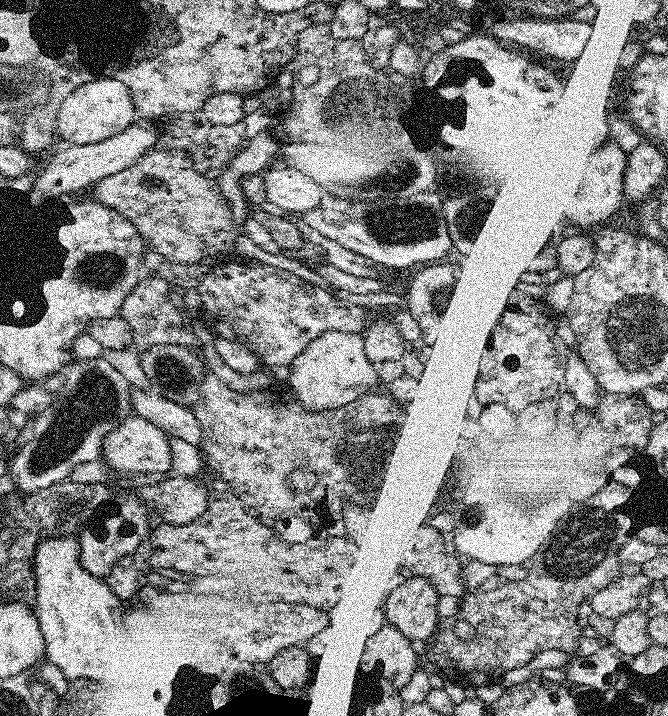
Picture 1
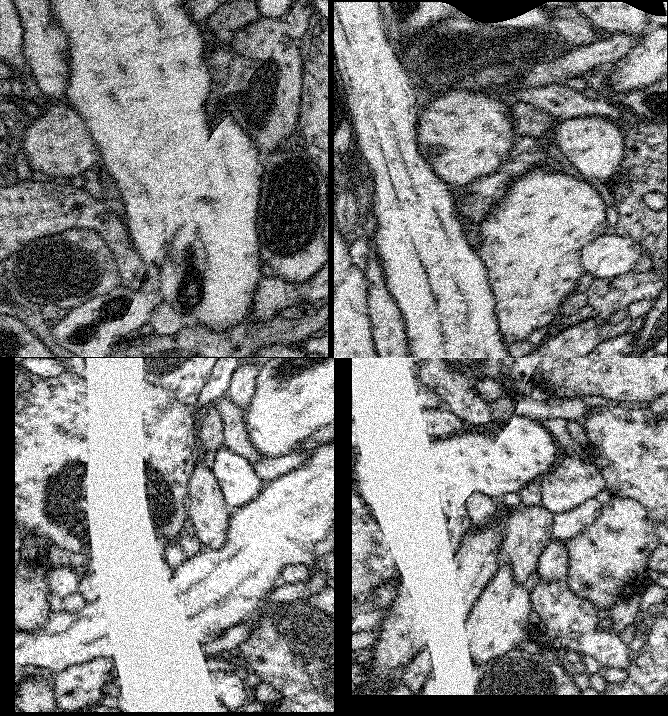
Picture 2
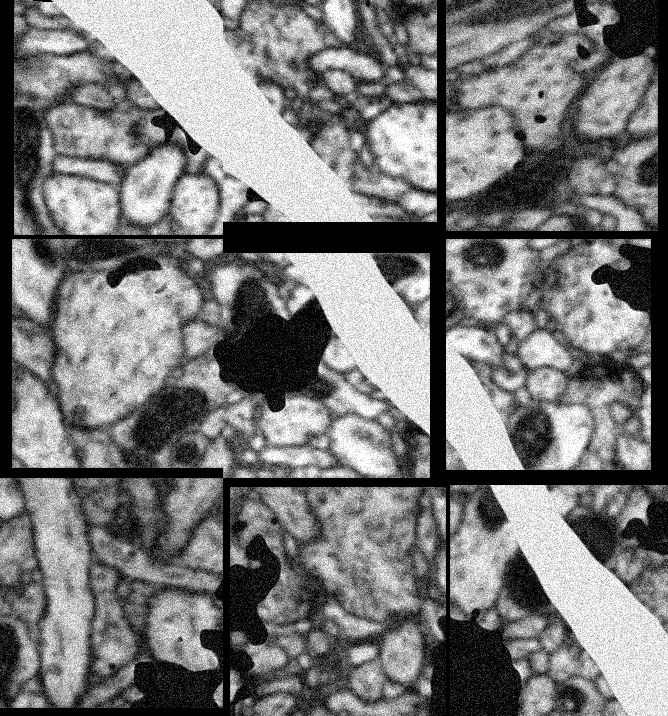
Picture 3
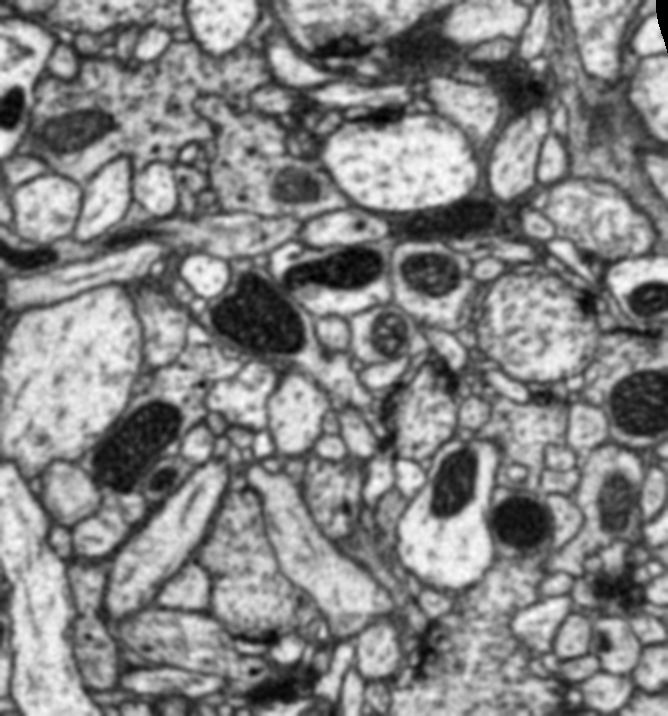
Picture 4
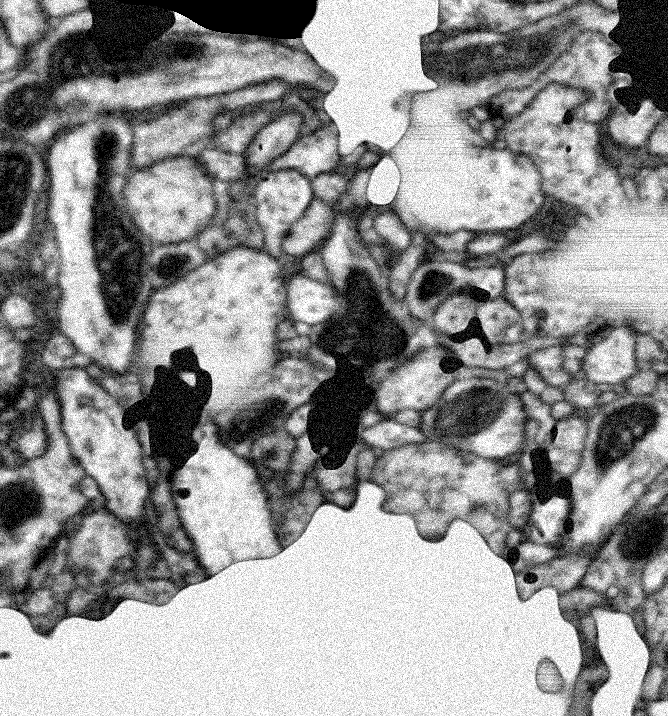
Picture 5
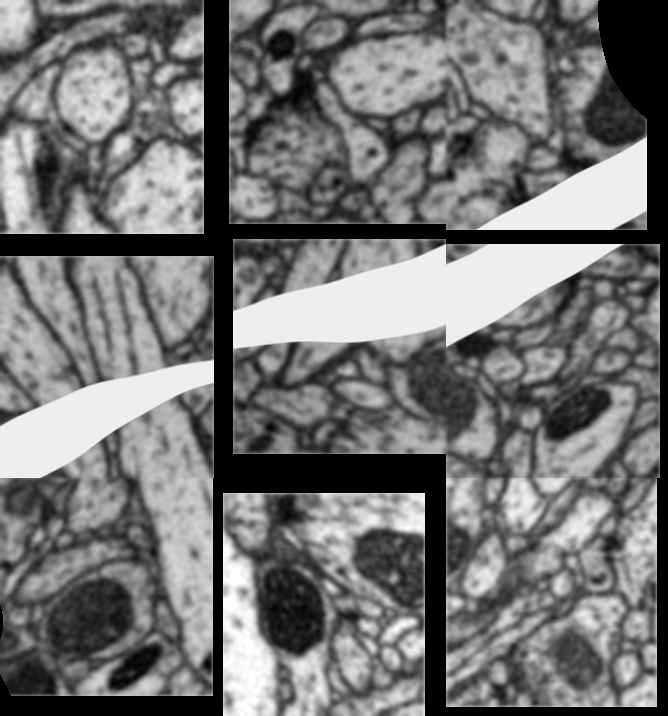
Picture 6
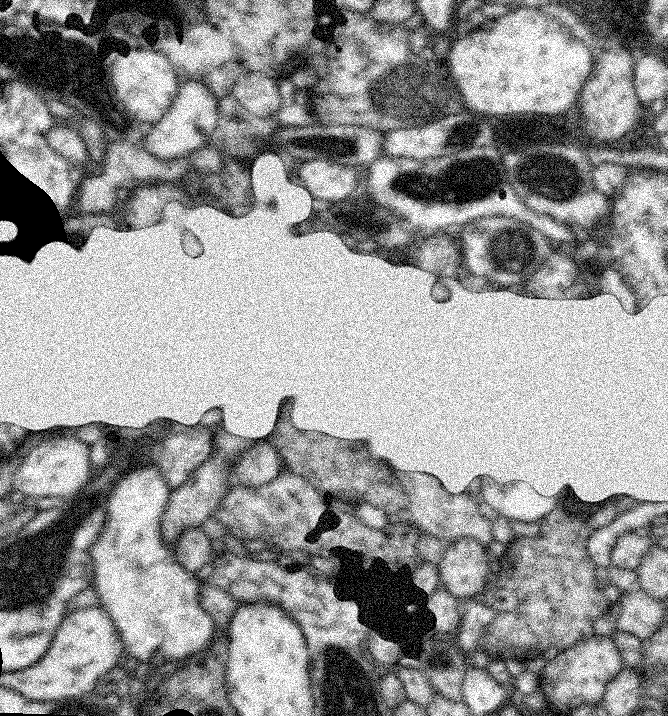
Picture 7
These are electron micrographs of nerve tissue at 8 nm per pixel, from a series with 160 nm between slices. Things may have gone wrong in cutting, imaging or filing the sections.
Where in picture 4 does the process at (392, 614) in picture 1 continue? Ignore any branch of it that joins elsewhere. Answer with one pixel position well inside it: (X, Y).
(378, 653)

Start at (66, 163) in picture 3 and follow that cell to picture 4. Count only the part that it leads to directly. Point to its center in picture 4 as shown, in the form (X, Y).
(17, 170)

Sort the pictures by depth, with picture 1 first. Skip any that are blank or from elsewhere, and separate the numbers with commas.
1, 7, 4, 3, 5, 6, 2

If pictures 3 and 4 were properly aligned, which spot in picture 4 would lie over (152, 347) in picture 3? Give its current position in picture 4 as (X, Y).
(116, 352)

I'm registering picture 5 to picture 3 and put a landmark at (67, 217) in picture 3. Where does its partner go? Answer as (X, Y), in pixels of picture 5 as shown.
(147, 233)

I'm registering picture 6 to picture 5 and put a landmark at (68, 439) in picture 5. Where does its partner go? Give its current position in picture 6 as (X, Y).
(29, 393)

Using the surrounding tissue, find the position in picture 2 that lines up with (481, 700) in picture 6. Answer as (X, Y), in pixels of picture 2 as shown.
(232, 676)

